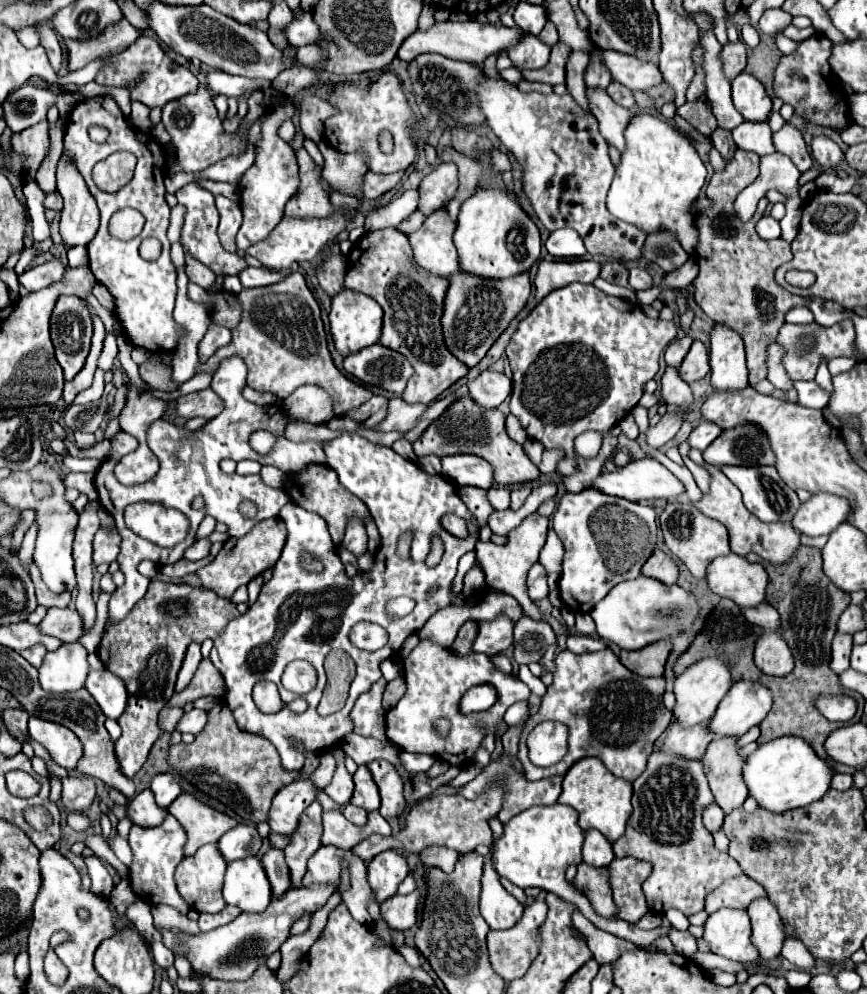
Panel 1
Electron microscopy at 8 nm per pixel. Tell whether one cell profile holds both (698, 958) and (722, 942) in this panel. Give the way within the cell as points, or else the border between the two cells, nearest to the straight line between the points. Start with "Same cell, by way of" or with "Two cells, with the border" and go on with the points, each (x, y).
Two cells, with the border (711, 952), (714, 953), (714, 955), (719, 955), (720, 957), (723, 957), (724, 959), (733, 962), (747, 963)

